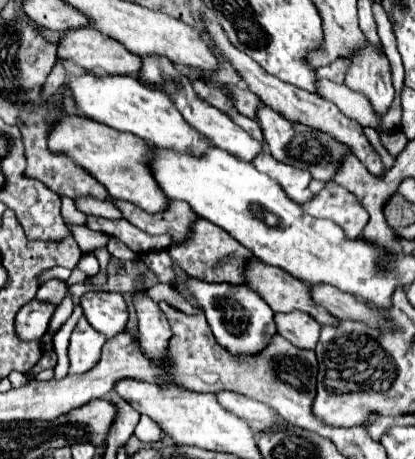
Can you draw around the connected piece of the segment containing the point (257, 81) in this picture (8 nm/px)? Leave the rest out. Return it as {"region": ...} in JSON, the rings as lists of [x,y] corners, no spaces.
{"region":[[[206,20],[206,28],[208,28],[208,32],[210,32],[210,36],[212,36],[214,44],[216,44],[216,48],[232,62],[232,66],[234,66],[234,68],[238,70],[238,74],[244,78],[244,82],[248,84],[248,88],[250,88],[266,106],[270,106],[272,110],[276,110],[278,114],[282,114],[282,116],[288,118],[290,122],[298,122],[298,124],[310,126],[310,128],[314,128],[314,130],[322,130],[324,134],[330,134],[330,138],[334,138],[336,142],[342,142],[344,146],[348,146],[348,148],[352,150],[352,154],[366,166],[368,172],[372,172],[372,174],[376,174],[376,176],[382,176],[382,174],[386,172],[384,166],[382,166],[382,160],[380,160],[378,152],[372,148],[372,144],[370,144],[368,138],[364,136],[364,130],[362,130],[362,126],[360,126],[358,122],[354,122],[352,118],[344,116],[332,102],[320,98],[318,94],[310,94],[310,92],[306,92],[306,90],[300,90],[300,88],[296,88],[296,86],[290,86],[290,84],[278,80],[278,78],[274,78],[272,74],[266,74],[266,70],[262,70],[262,66],[258,66],[252,58],[248,58],[246,54],[242,54],[238,48],[234,48],[234,46],[230,44],[230,40],[226,38],[226,34],[224,34],[224,30],[222,30],[220,24]]]}

